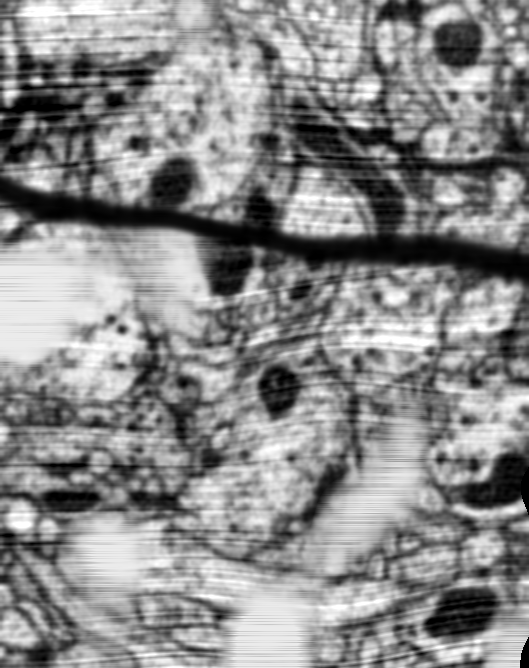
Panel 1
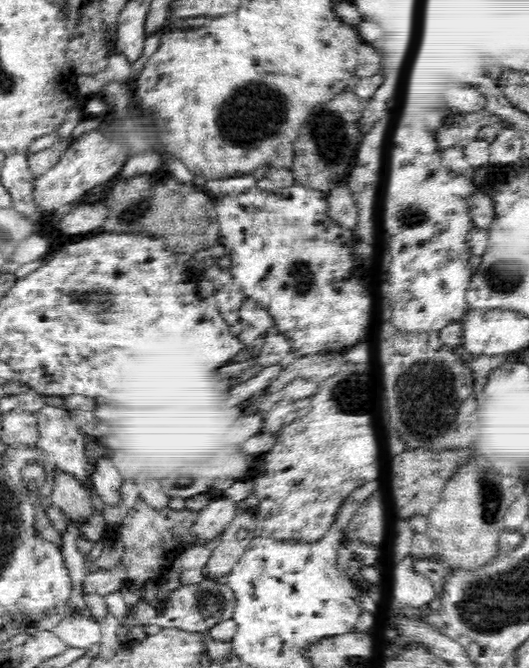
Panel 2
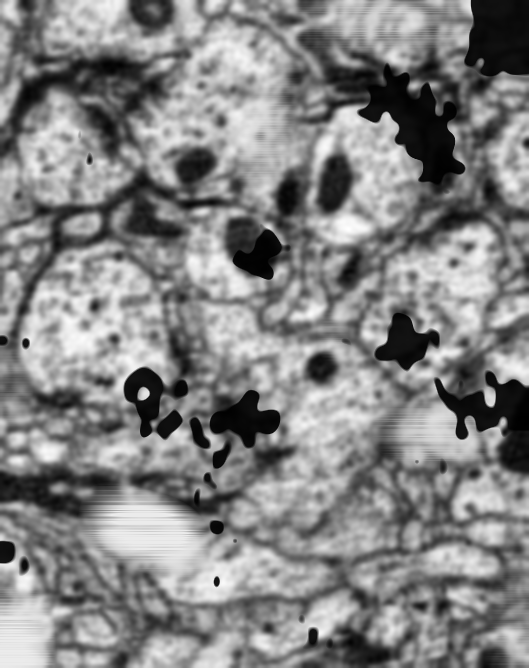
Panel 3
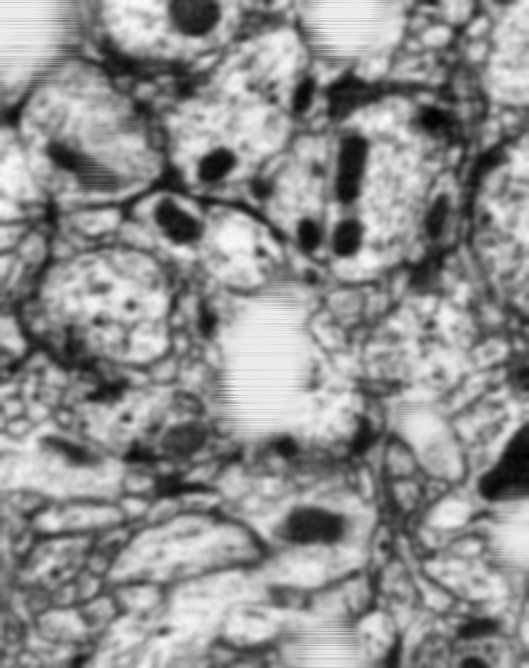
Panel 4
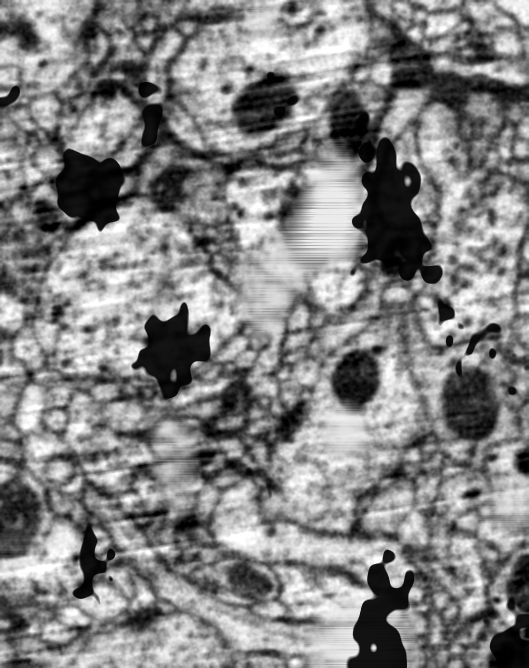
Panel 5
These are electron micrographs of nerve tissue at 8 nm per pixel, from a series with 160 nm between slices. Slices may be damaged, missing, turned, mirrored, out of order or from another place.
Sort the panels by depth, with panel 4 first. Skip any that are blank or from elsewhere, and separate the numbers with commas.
4, 3, 1, 5, 2

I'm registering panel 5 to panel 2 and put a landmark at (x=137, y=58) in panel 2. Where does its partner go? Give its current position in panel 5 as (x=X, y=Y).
(x=163, y=36)

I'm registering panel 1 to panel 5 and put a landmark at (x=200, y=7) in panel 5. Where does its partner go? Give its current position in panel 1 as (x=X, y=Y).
(x=117, y=59)

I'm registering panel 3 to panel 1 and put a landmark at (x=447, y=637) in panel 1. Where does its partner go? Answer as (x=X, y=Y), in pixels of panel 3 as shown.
(x=514, y=609)

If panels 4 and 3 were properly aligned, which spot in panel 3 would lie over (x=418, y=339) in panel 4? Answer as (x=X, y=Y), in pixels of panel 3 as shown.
(x=423, y=312)

